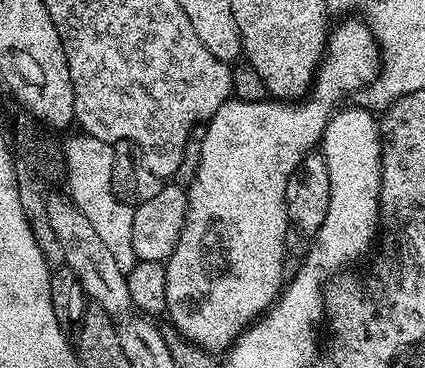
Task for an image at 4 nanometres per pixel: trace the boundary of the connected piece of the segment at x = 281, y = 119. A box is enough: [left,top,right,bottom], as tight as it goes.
[165,16,381,352]

